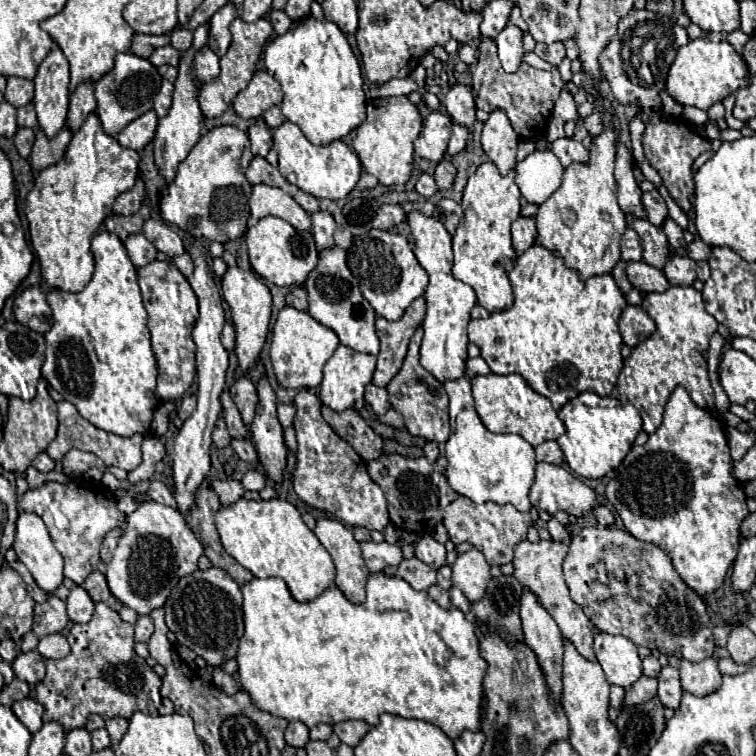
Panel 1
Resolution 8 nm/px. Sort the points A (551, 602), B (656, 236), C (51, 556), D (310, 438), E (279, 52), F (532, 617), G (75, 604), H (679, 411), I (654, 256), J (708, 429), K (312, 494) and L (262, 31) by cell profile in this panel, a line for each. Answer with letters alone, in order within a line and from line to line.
A
B I
C
D K
E
F
G
H J
L

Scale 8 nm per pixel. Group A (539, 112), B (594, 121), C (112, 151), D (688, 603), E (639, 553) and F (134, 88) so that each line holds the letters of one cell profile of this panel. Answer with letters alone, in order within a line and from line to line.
A
B
C
D E
F

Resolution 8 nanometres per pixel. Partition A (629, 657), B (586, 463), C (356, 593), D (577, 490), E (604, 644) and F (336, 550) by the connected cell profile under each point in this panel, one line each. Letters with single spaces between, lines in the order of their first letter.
A E
B
C F
D

